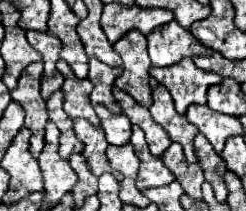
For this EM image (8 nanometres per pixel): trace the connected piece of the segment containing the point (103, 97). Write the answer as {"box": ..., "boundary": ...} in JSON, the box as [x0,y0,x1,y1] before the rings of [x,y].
{"box":[89,57,121,113],"boundary":[[[95,57],[89,59],[89,81],[93,83],[91,103],[93,105],[105,105],[113,113],[121,113],[121,105],[113,101],[113,83],[121,75],[119,67],[109,67],[103,61],[97,61]]]}

